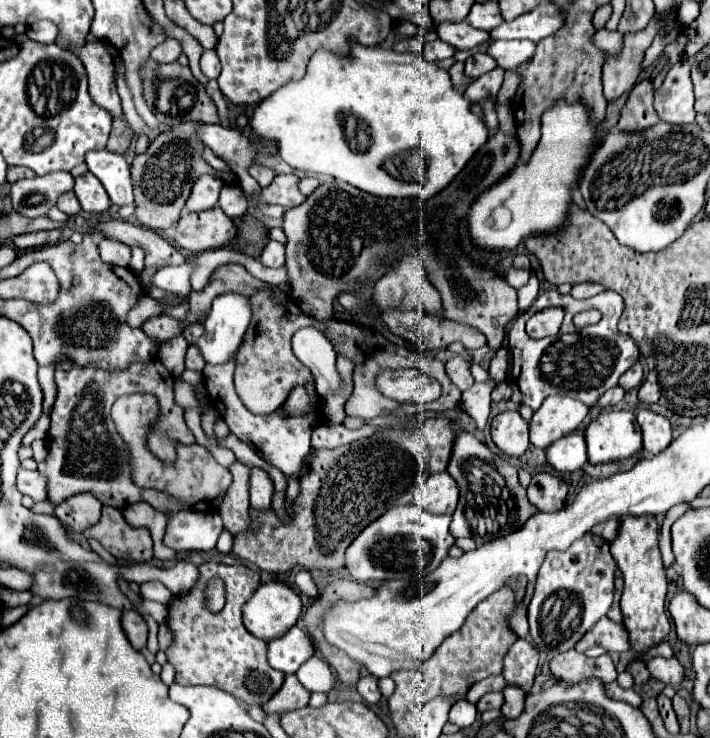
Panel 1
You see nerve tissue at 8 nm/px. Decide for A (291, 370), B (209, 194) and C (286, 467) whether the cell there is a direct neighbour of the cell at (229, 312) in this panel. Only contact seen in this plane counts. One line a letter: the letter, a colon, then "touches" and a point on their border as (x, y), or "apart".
A: touches (248, 325)
B: apart
C: touches (220, 363)

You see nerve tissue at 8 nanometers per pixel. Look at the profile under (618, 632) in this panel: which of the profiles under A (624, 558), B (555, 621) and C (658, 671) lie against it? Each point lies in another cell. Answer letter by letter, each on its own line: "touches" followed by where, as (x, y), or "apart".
A: touches (627, 633)
B: touches (589, 628)
C: apart

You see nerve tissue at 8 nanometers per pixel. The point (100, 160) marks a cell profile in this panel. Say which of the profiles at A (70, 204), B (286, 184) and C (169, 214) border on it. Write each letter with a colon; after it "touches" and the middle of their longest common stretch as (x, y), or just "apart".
A: apart
B: apart
C: touches (131, 181)

